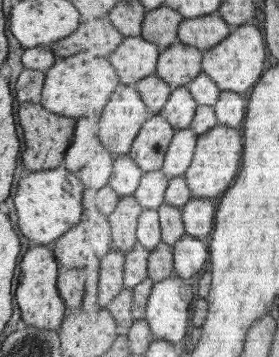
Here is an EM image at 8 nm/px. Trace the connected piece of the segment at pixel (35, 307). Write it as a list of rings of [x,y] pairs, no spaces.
[[[36,246],[24,254],[20,262],[20,276],[16,288],[16,304],[20,307],[21,319],[27,326],[38,329],[58,330],[63,318],[68,314],[64,301],[57,289],[59,265],[52,248]]]

